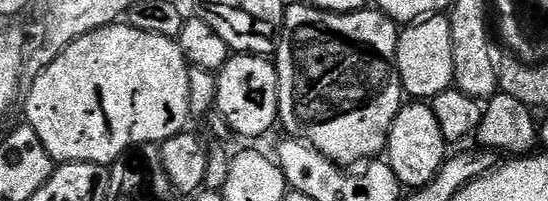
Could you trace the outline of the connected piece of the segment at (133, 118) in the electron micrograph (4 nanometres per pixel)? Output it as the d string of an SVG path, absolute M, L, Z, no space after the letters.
M126 22L111 24L108 28L99 28L93 32L87 32L82 38L78 38L73 44L68 44L66 50L62 50L44 68L39 69L36 81L32 84L32 89L28 92L28 97L24 100L23 119L42 138L42 146L51 154L52 159L57 162L90 162L91 164L102 164L111 166L125 155L129 150L141 144L155 144L157 146L169 140L172 136L177 136L179 132L185 131L189 127L188 120L192 116L190 110L190 78L188 69L190 65L188 59L182 54L179 43L171 36L159 36L158 34L146 34L146 30L134 30Z

